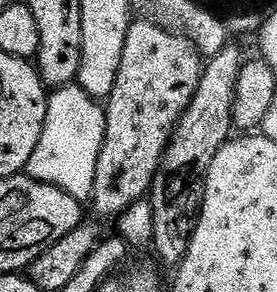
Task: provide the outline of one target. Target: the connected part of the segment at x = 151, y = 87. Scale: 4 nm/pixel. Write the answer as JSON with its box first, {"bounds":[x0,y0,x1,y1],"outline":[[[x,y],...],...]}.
{"bounds":[92,20,204,219],"outline":[[[135,20],[131,24],[124,43],[124,55],[120,59],[120,71],[116,75],[116,87],[112,87],[104,105],[106,142],[102,144],[100,159],[96,163],[96,183],[92,198],[92,206],[100,216],[117,219],[125,209],[132,207],[132,203],[143,200],[149,194],[150,185],[166,148],[170,146],[170,138],[182,118],[182,112],[190,106],[191,99],[196,95],[203,68],[204,58],[191,38],[189,41],[178,33],[169,33],[150,21]]]}

